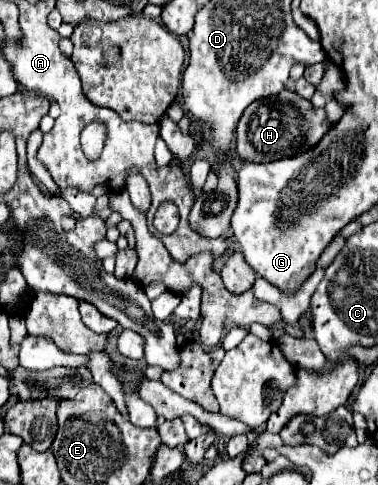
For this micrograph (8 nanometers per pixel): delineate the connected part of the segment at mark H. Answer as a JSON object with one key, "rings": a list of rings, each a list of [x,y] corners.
{"rings":[[[285,89],[275,97],[253,101],[245,109],[237,125],[237,155],[243,161],[255,163],[293,157],[315,147],[329,127],[331,123],[325,117],[325,109],[317,109],[311,101],[299,97],[295,91]]]}

